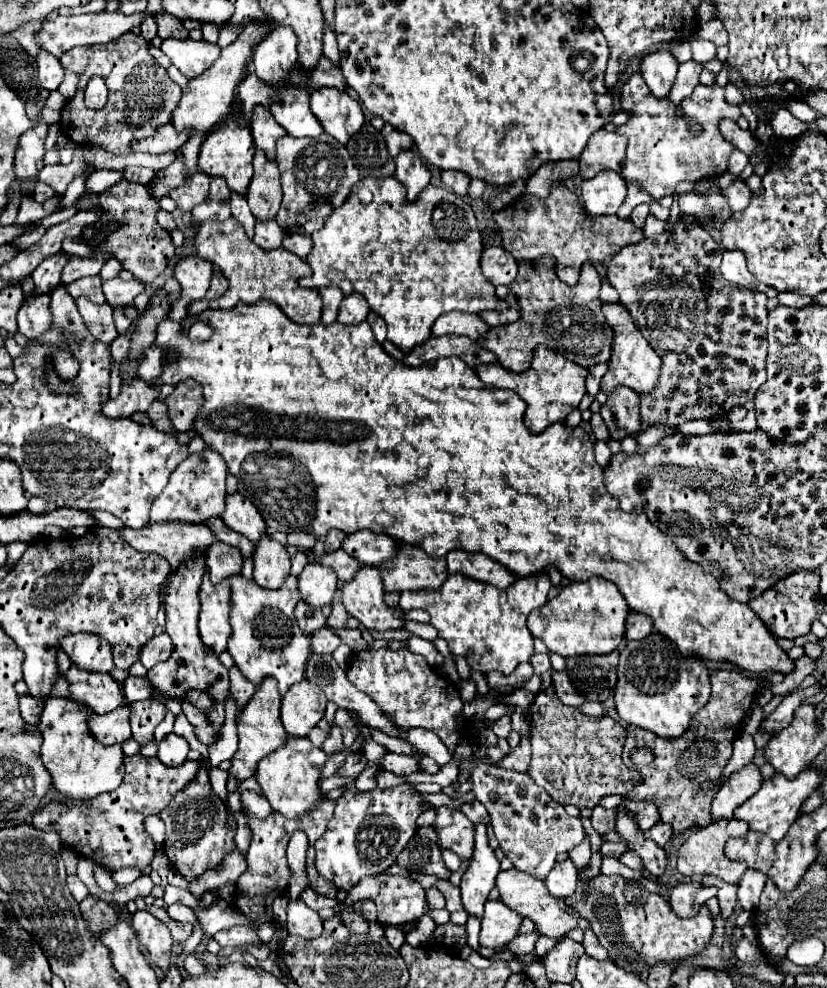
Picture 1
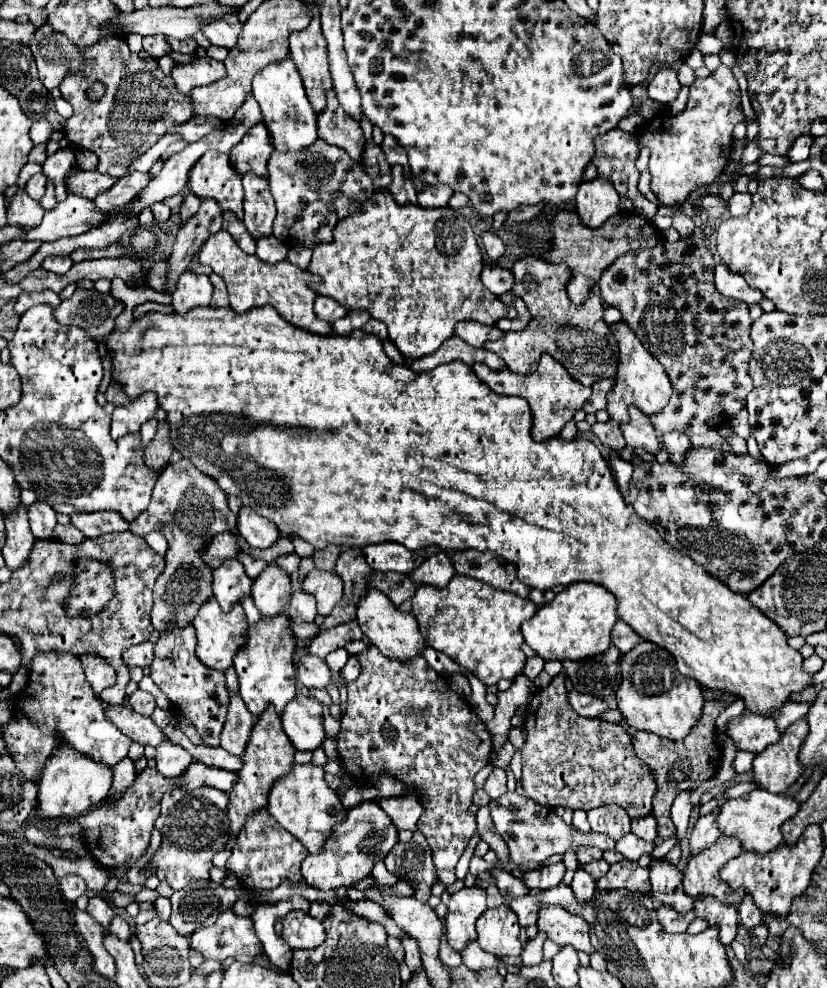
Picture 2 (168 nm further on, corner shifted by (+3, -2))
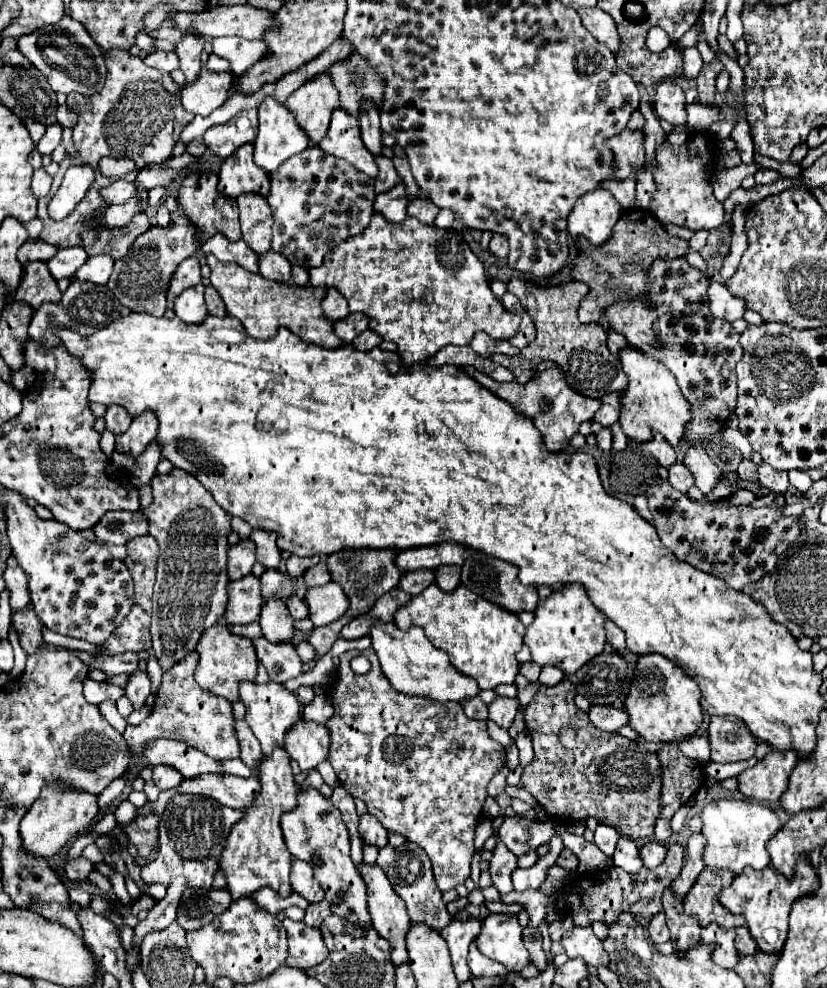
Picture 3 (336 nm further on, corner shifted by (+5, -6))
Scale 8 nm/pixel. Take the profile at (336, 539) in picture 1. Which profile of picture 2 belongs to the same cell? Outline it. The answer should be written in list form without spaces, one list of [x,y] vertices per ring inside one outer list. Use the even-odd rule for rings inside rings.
[[[328,544],[328,548],[314,552],[314,564],[320,570],[334,570],[334,564],[338,558],[340,558],[340,546],[338,544]]]

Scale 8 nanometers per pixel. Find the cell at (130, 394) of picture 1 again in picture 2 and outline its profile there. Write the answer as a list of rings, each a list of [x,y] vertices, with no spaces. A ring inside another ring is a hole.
[[[146,392],[144,396],[138,396],[130,400],[128,406],[114,408],[112,412],[112,438],[122,438],[126,434],[134,434],[140,430],[140,426],[154,416],[158,408],[158,400],[154,392]]]

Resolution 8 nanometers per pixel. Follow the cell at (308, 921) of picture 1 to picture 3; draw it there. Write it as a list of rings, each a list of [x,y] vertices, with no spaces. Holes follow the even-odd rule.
[[[284,918],[282,926],[288,932],[288,946],[290,946],[286,966],[298,966],[306,970],[326,960],[328,948],[318,928],[310,928],[304,922],[294,922],[290,918]]]

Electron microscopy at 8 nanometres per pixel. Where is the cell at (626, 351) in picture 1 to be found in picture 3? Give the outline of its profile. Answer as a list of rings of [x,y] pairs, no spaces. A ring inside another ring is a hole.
[[[624,348],[620,352],[620,362],[630,380],[626,392],[622,394],[620,426],[624,434],[634,442],[648,442],[654,432],[660,432],[672,446],[678,446],[682,442],[692,412],[688,400],[682,396],[676,384],[674,374],[664,364],[656,362],[652,356],[646,356],[634,348]]]

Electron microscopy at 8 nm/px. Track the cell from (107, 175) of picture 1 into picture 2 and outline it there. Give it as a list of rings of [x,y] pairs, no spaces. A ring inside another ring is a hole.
[[[164,136],[162,140],[158,140],[146,154],[142,154],[142,156],[138,156],[138,158],[134,158],[134,160],[130,162],[128,174],[130,174],[130,172],[148,172],[148,170],[154,166],[154,162],[160,160],[160,156],[166,152],[166,148],[168,148],[172,142],[176,142],[176,140],[180,140],[180,136]]]

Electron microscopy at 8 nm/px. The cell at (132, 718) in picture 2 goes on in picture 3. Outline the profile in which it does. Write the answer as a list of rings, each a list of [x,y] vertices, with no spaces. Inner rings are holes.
[[[154,740],[146,748],[146,762],[150,766],[166,764],[176,768],[184,778],[196,778],[200,774],[224,774],[222,764],[210,760],[210,756],[182,744],[178,740]]]

